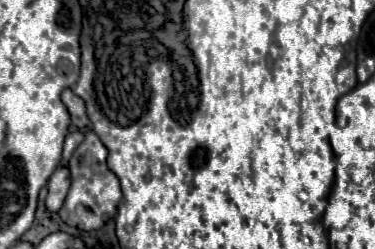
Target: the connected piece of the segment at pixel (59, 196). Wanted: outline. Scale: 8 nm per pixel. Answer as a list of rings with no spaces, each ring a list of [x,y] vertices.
[[[61,167],[61,169],[57,169],[57,171],[51,175],[51,179],[49,179],[49,183],[47,183],[49,195],[47,195],[47,199],[45,199],[45,209],[47,209],[47,211],[57,213],[57,211],[61,209],[61,205],[63,205],[63,201],[65,201],[65,197],[67,197],[69,185],[71,185],[71,177],[69,177],[69,173],[67,173],[67,167]]]

